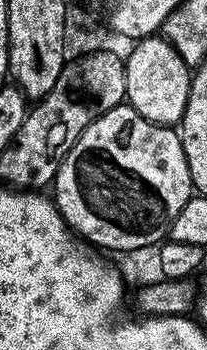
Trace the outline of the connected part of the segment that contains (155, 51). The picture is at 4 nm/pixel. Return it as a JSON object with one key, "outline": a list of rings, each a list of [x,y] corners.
{"outline":[[[163,36],[142,38],[134,41],[132,46],[133,51],[129,55],[126,53],[123,58],[128,105],[132,106],[135,112],[139,112],[139,116],[155,124],[176,127],[187,108],[191,68]]]}

